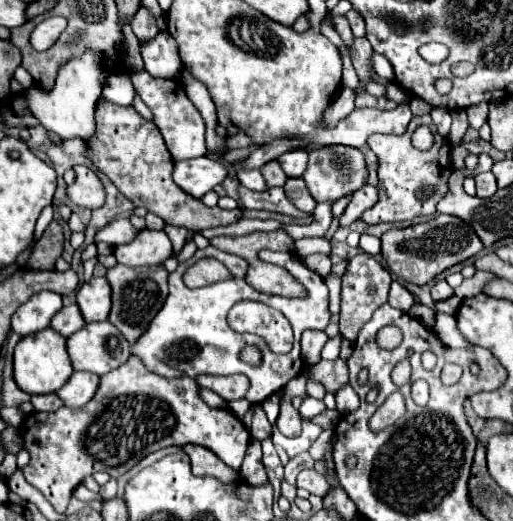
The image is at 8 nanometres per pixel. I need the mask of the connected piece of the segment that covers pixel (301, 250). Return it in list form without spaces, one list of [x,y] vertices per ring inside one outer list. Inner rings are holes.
[[[299,239],[295,241],[295,253],[299,257],[307,257],[313,253],[331,253],[331,245],[327,245],[327,241],[323,241],[323,245],[319,245],[319,239]]]

